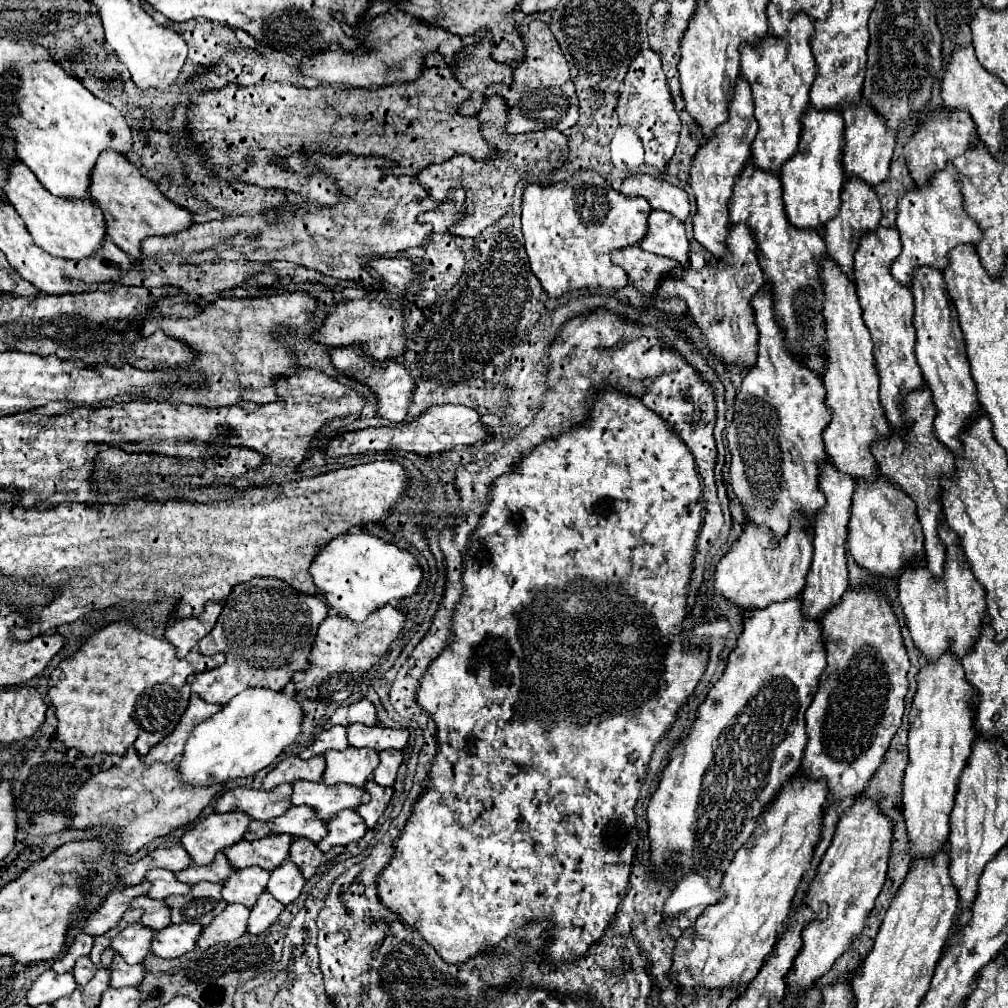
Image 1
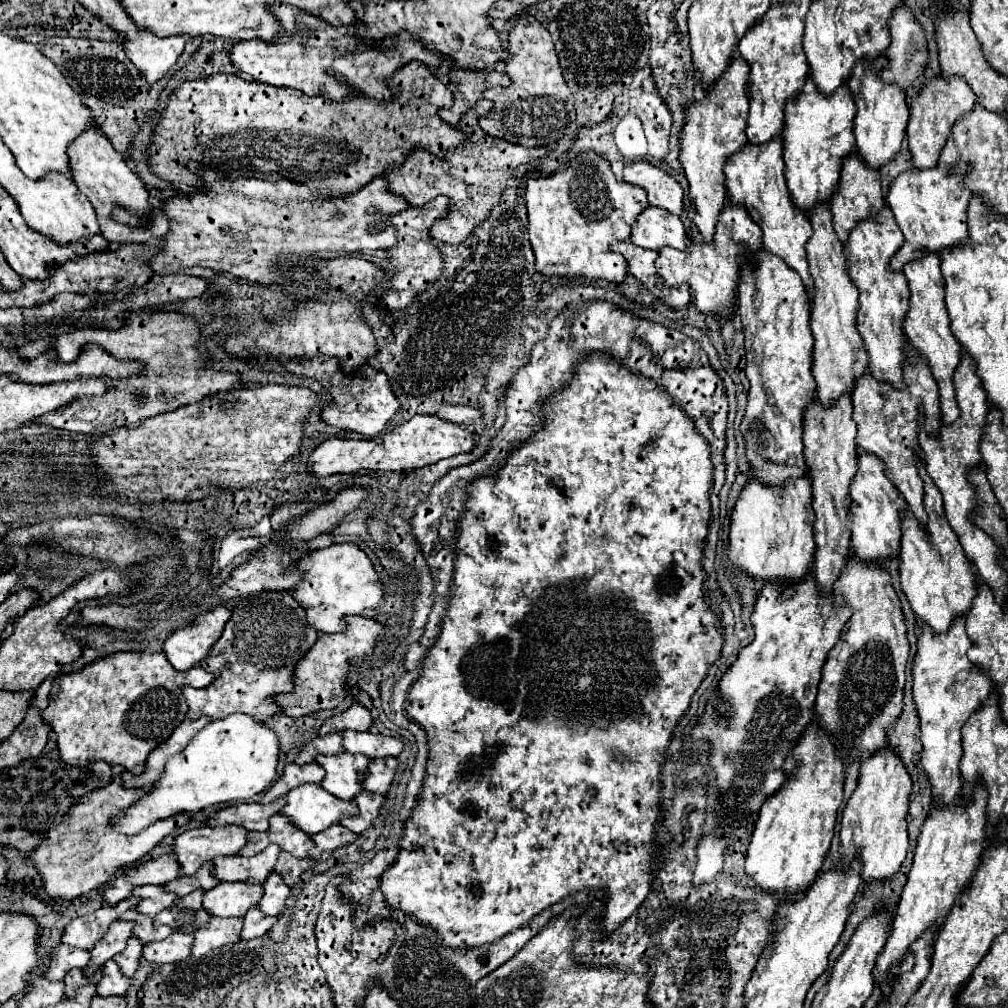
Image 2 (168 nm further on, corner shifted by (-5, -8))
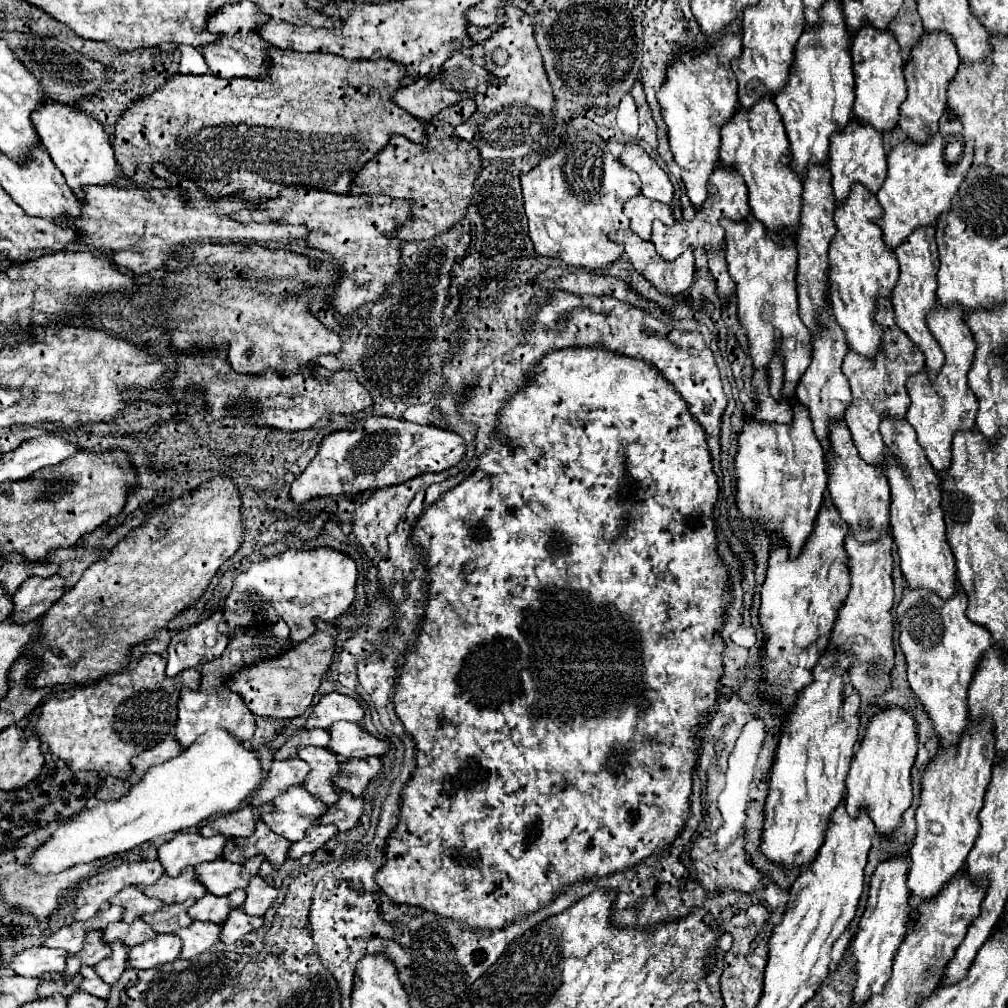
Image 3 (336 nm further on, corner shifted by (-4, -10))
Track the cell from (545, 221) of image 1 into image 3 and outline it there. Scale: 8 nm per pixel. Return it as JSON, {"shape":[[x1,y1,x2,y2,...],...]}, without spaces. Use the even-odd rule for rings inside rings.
{"shape":[[582,130,554,156,544,158,528,174,520,176,528,232,538,256,558,256,564,264,604,272,624,252,608,236,628,228,622,208,626,200,640,194,640,178,624,168,596,134]]}

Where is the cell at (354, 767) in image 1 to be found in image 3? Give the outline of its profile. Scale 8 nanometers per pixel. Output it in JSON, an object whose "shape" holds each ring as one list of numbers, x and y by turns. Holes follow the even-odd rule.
{"shape":[[306,746,300,748,298,756,310,764,310,774,304,780,304,788,314,794,316,798,324,800,326,804,336,804,340,798,338,788,334,784,336,776,340,776,342,760,328,748,316,748,316,746]]}

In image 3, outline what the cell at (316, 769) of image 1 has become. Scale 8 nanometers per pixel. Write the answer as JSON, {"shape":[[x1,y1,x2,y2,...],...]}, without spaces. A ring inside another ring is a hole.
{"shape":[[290,758,284,762,274,760,268,772,268,778,260,784,260,788,256,790,256,794,252,796,252,806,262,806,272,802,276,796,284,794,288,788,292,786,300,786,304,782,304,778,308,776,310,768,308,762,300,760,300,758]]}

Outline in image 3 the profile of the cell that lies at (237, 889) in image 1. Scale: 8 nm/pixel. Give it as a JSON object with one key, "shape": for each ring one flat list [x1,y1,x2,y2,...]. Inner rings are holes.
{"shape":[[204,894,200,900,194,902,194,906,188,910,188,914,194,920,210,920,216,924,222,924,228,918,228,912,232,910,232,902,224,896,212,896,212,894]]}

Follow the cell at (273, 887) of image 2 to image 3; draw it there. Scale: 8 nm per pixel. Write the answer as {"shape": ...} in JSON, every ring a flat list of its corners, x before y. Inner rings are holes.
{"shape":[[254,876,250,880,250,888,246,888,246,894,248,898,242,904,242,910,250,916,264,916,266,910,278,898,278,890,272,884,268,884,262,876]]}

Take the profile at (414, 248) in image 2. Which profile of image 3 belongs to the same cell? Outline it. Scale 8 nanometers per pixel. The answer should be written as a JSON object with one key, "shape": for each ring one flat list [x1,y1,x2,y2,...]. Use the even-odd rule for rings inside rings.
{"shape":[[284,188,278,198,260,204,256,210,242,210,236,220,242,222,270,222,280,220,284,224,306,224,310,228,308,244,332,254,346,274,334,294,334,304,340,314,350,314,368,302,378,302,388,296,390,284,400,276,402,252,392,238,396,228,402,228,412,218,410,200,392,200,388,196,342,196,322,190]]}

